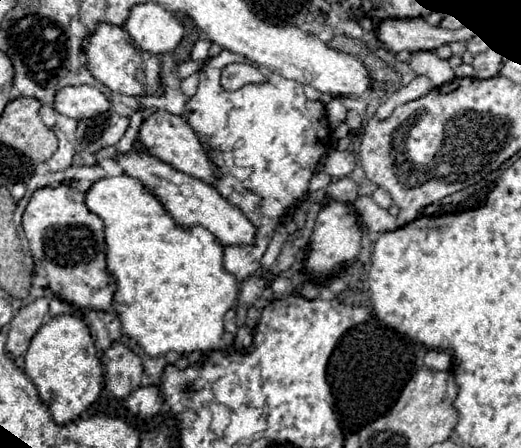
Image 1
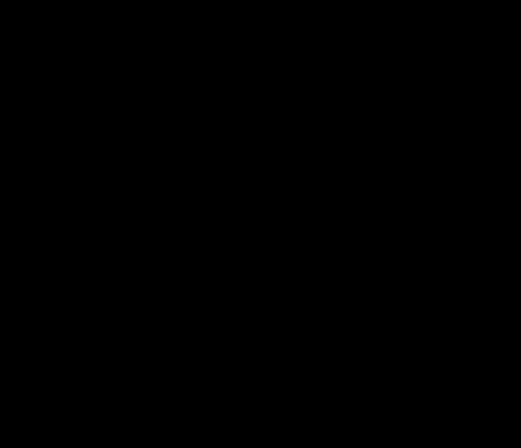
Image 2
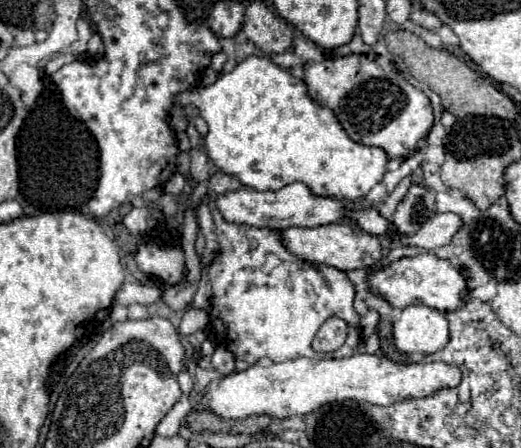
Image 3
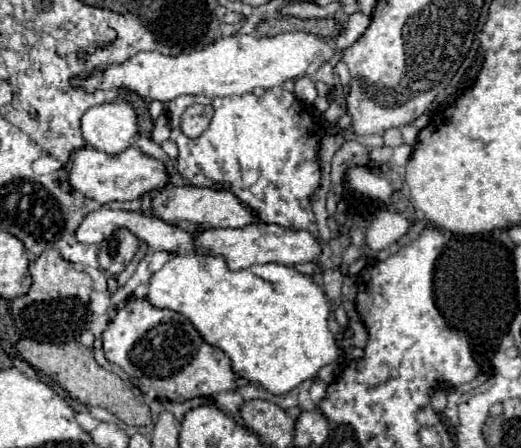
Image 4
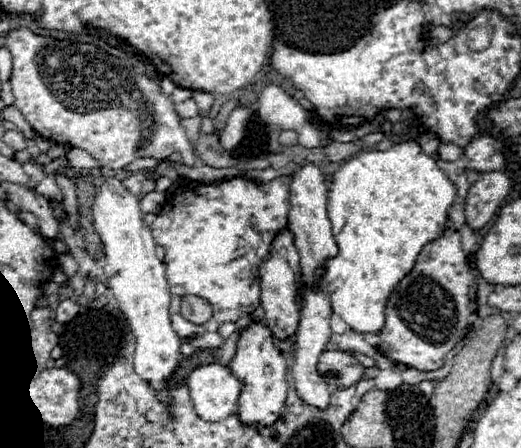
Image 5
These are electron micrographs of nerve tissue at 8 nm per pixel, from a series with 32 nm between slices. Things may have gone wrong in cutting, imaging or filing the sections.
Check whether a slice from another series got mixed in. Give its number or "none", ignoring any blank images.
none

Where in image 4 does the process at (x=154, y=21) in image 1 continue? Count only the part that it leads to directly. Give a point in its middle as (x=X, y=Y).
(x=109, y=127)

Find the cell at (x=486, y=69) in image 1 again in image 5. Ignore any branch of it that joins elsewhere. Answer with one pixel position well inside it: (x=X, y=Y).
(x=14, y=141)

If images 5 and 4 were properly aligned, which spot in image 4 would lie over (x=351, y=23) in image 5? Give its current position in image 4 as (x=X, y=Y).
(x=459, y=311)

